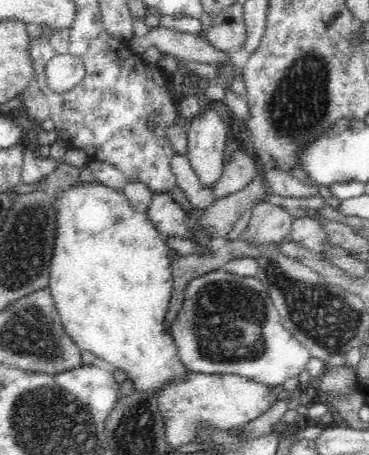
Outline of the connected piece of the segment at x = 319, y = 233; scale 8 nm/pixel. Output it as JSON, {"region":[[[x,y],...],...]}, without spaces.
{"region":[[[302,216],[292,220],[289,239],[300,243],[302,247],[309,249],[311,252],[322,252],[325,254],[324,247],[326,245],[324,243],[326,243],[329,237],[319,221]]]}

